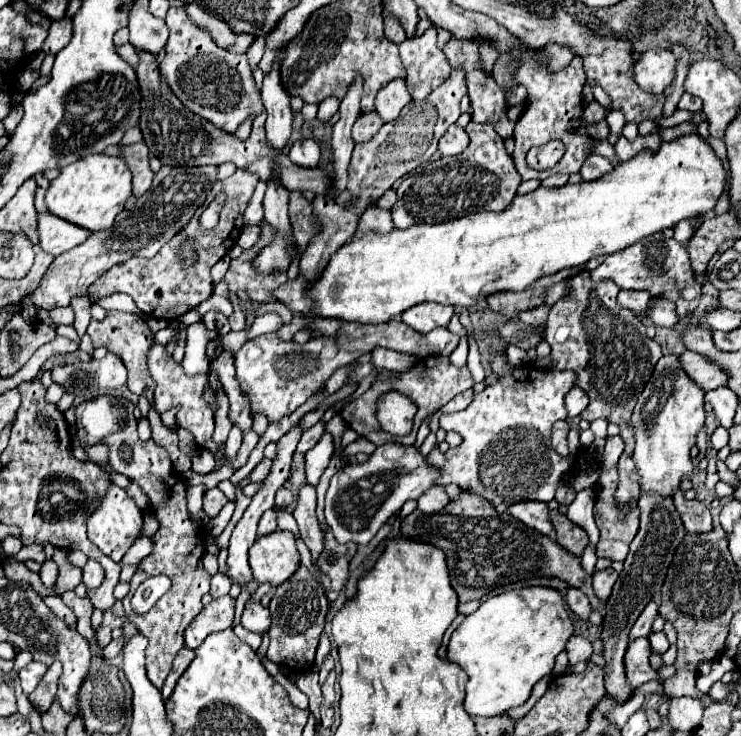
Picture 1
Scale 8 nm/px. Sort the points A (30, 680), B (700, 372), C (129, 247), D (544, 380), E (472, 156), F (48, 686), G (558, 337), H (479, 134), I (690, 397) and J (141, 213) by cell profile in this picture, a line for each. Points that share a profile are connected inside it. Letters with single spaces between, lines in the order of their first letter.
A
B
C J
D
E H
F
G
I

